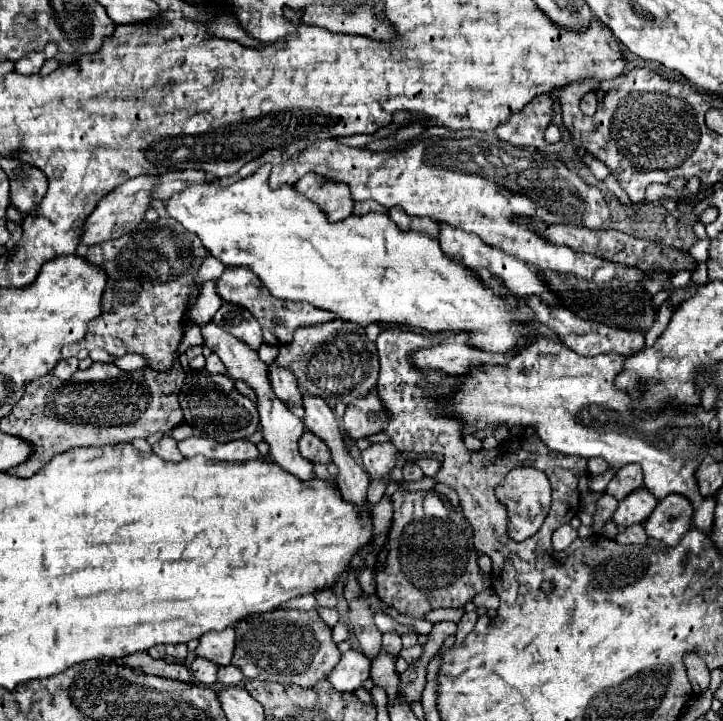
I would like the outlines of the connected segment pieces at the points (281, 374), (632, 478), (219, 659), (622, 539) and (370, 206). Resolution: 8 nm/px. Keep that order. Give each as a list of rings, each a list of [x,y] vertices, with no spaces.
[[[272,361],[272,363],[268,363],[268,379],[270,379],[272,391],[278,399],[302,405],[300,391],[296,389],[296,377],[290,369],[280,367],[280,365],[276,365],[276,361]]]
[[[630,463],[630,465],[624,465],[618,469],[614,479],[608,483],[606,493],[620,501],[640,487],[642,487],[642,469],[638,469],[638,465],[634,465],[634,463]]]
[[[224,629],[222,633],[206,633],[206,637],[200,637],[200,643],[196,647],[196,655],[204,657],[218,667],[230,665],[232,653],[234,653],[234,629]]]
[[[632,525],[624,533],[618,533],[618,537],[616,537],[616,543],[620,543],[620,545],[626,545],[626,543],[628,545],[634,545],[634,543],[642,545],[646,541],[648,541],[648,537],[646,537],[642,525]]]
[[[362,201],[362,203],[356,203],[354,205],[354,211],[352,211],[352,215],[366,215],[366,213],[386,213],[388,209],[386,207],[382,207],[380,203],[376,203],[376,201]]]

